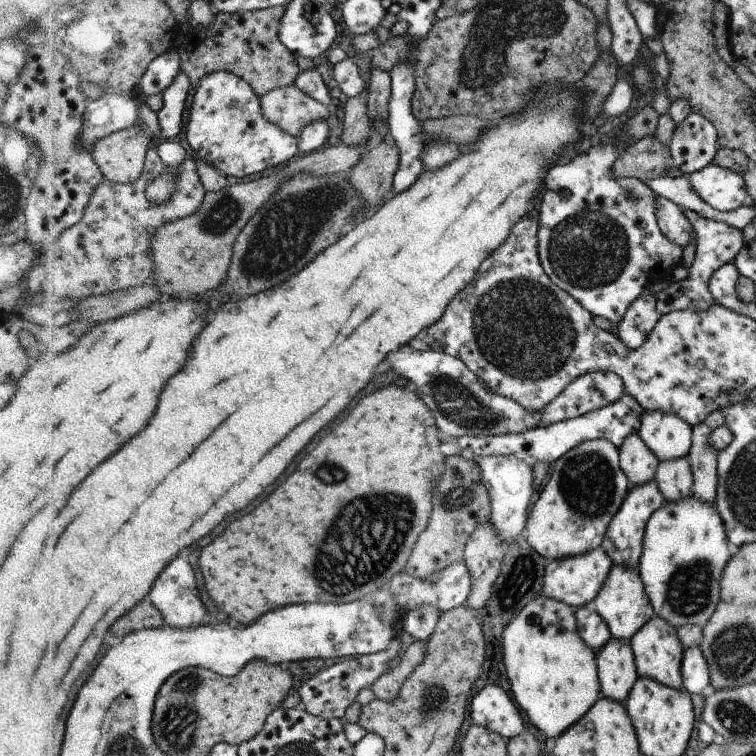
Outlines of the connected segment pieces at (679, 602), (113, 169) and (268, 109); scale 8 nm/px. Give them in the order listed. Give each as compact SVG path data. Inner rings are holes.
M691 494L679 502L664 503L649 520L650 532L645 532L646 556L641 556L638 570L650 605L659 618L677 630L686 626L703 628L717 611L721 597L721 577L733 554L721 514L717 512L714 503L710 505L701 502Z
M140 122L97 141L93 156L107 180L117 184L141 180L151 150L151 135Z
M293 85L271 91L261 98L265 118L291 136L300 136L307 125L329 118L328 106L313 100Z

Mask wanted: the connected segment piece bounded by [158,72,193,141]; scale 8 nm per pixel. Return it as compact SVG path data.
M182 72L179 80L165 93L165 105L158 114L162 135L168 141L178 140L184 132L184 114L188 110L186 104L190 100L192 88L191 79Z

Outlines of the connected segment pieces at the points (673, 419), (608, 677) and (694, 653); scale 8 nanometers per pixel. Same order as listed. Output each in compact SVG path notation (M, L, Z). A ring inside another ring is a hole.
M644 412L637 434L660 462L688 457L693 446L693 427L673 413Z
M611 639L599 651L597 660L602 695L624 704L640 678L632 646L626 641Z
M699 647L684 650L683 686L690 695L701 694L707 686L711 685L711 669L709 662Z

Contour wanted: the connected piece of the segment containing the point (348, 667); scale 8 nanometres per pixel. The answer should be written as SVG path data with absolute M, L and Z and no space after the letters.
M393 637L390 647L386 648L386 651L350 658L341 664L334 664L334 666L318 672L297 690L301 697L301 706L316 717L344 719L346 710L355 702L359 692L363 689L371 689L372 684L390 670L388 662L396 660L395 656L400 648L400 641L401 637Z

